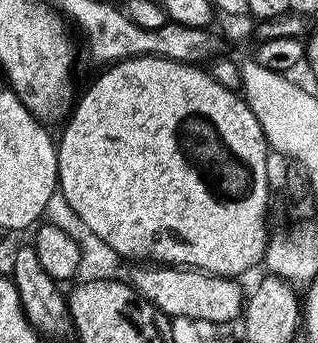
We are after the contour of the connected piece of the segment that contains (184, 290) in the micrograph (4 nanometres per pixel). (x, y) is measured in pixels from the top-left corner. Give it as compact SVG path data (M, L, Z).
M136 265L130 282L144 300L157 307L161 313L173 320L194 318L217 325L230 323L243 316L246 296L231 275L211 275L199 267L174 267L171 265Z

